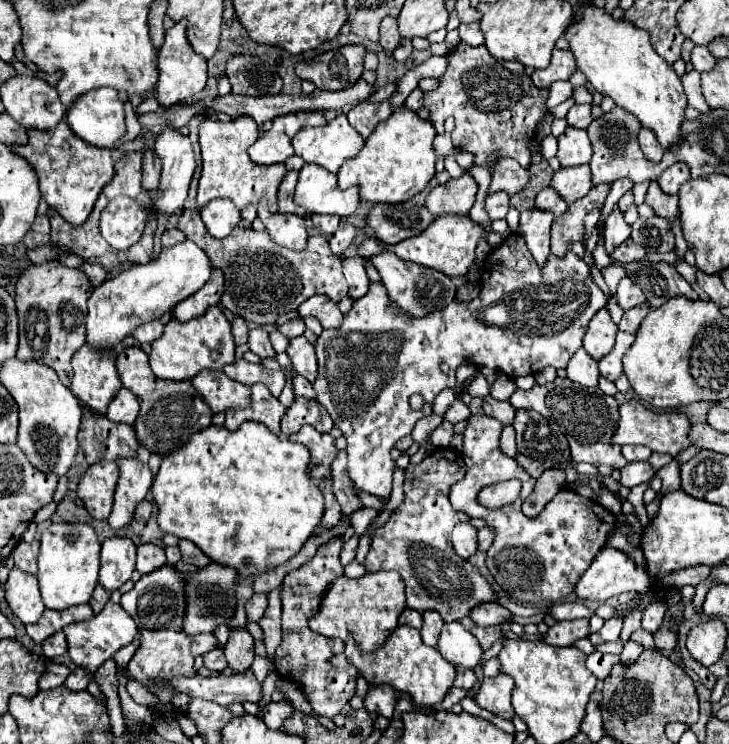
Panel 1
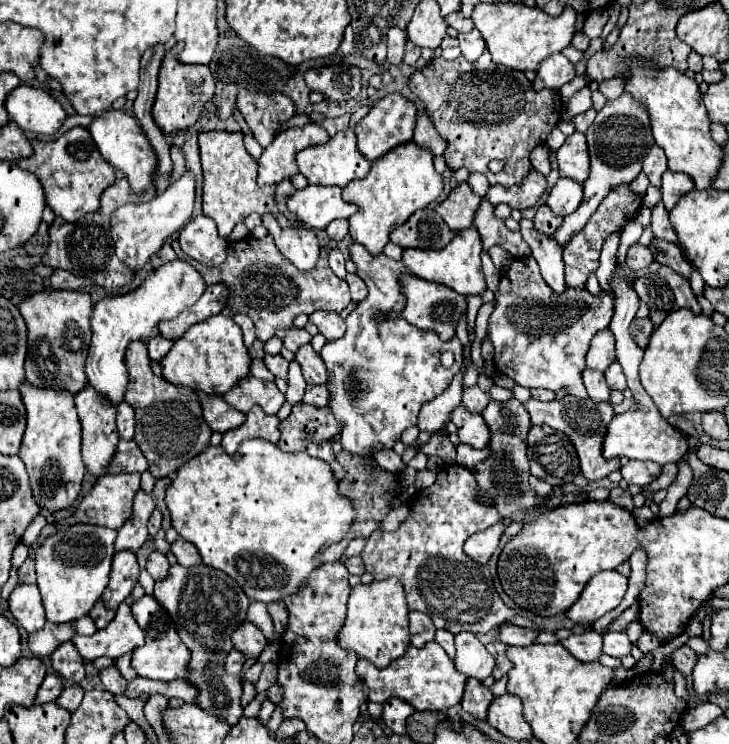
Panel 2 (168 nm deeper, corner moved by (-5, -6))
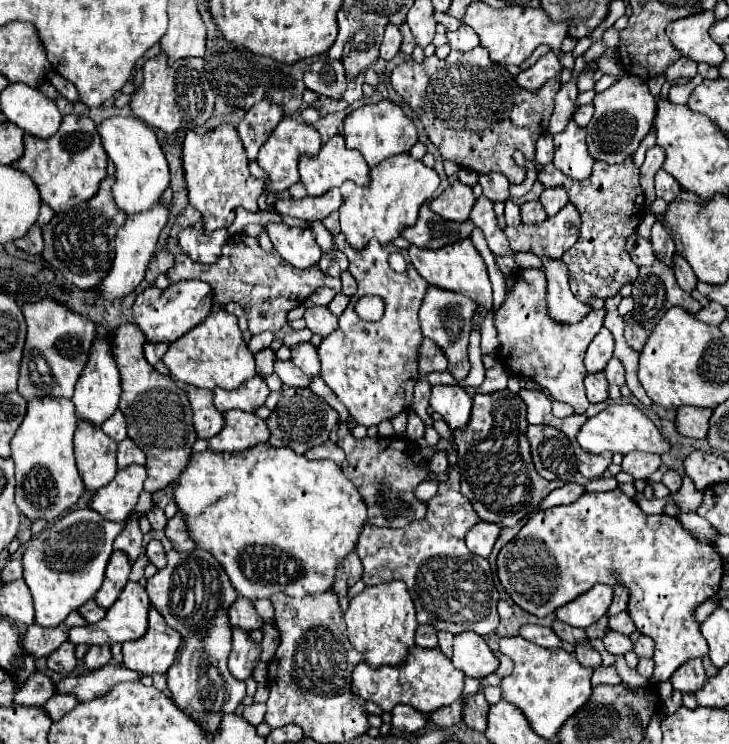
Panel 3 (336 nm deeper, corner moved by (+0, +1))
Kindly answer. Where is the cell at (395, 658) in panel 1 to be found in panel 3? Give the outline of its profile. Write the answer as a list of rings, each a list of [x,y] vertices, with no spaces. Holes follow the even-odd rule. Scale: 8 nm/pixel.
[[[412,646],[408,652],[408,662],[404,666],[380,666],[370,668],[366,662],[358,664],[352,674],[352,692],[364,700],[376,702],[382,710],[390,712],[396,704],[408,704],[422,714],[432,714],[438,708],[450,706],[462,696],[464,674],[452,666],[440,648],[420,648]]]

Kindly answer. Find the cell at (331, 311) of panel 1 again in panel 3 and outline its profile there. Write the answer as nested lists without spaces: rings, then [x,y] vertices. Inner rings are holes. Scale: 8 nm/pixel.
[[[326,306],[308,308],[304,314],[304,320],[306,320],[308,330],[312,330],[314,334],[318,334],[322,338],[332,334],[338,328],[338,318]]]

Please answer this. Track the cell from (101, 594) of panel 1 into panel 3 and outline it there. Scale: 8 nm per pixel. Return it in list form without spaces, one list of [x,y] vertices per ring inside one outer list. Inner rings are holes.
[[[90,600],[90,602],[86,602],[86,604],[82,604],[82,606],[78,608],[78,614],[80,614],[88,624],[94,624],[94,622],[98,622],[98,620],[104,618],[106,610],[100,608],[94,600]]]

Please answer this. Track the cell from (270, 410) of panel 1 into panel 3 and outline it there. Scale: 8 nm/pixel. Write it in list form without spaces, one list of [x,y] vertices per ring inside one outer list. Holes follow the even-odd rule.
[[[232,410],[224,412],[224,428],[212,440],[208,450],[212,452],[244,452],[256,444],[264,444],[270,438],[266,422],[254,414]]]

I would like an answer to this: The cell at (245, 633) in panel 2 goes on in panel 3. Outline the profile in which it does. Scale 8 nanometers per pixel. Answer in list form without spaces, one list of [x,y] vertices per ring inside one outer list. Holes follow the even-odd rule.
[[[244,596],[236,598],[236,602],[228,608],[228,616],[230,616],[232,626],[240,626],[240,628],[244,628],[248,632],[258,630],[264,624],[264,620],[258,616],[258,612],[254,608],[254,602],[244,598]]]

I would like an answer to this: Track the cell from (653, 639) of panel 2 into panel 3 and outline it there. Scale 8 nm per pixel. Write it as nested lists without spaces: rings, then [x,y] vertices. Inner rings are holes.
[[[640,636],[640,640],[634,644],[634,652],[640,658],[652,658],[652,654],[654,654],[654,642],[648,636]]]

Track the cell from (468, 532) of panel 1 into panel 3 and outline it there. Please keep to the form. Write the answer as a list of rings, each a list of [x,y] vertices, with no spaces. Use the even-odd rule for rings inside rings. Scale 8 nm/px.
[[[478,522],[468,534],[466,534],[466,546],[470,552],[480,554],[482,558],[488,558],[492,552],[492,546],[500,534],[500,526]]]

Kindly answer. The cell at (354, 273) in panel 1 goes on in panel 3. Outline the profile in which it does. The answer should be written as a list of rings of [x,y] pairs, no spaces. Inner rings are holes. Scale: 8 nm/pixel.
[[[342,272],[340,280],[342,280],[342,290],[340,292],[346,294],[346,296],[352,296],[356,292],[356,280],[352,278],[352,274],[350,272]]]

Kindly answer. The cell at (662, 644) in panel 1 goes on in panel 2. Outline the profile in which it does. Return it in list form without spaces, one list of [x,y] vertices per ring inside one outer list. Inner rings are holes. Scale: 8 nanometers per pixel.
[[[681,645],[679,649],[673,651],[673,665],[683,673],[683,675],[691,675],[693,665],[697,663],[697,653],[689,647],[689,645]]]

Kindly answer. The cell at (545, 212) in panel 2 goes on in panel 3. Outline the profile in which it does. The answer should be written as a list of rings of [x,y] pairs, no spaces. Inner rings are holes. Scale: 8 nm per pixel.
[[[538,200],[524,202],[520,206],[520,214],[522,214],[522,224],[538,224],[538,222],[546,220],[546,212]]]

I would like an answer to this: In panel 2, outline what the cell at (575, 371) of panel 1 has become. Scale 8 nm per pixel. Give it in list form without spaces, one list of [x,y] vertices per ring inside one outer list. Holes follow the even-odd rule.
[[[583,369],[581,373],[583,377],[583,383],[585,383],[585,389],[589,393],[589,397],[593,401],[609,401],[609,387],[605,383],[605,377],[601,371],[593,371],[593,369]]]

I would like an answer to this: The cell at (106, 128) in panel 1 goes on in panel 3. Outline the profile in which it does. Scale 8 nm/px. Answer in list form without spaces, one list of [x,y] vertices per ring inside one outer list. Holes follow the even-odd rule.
[[[114,116],[114,118],[104,120],[98,132],[102,136],[102,144],[108,158],[116,166],[116,182],[112,186],[116,206],[126,216],[132,216],[132,214],[138,214],[156,206],[164,190],[170,186],[170,170],[152,128],[132,116],[128,116],[128,120],[122,116]]]

